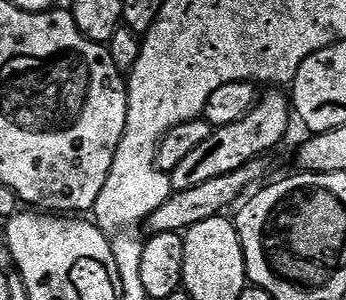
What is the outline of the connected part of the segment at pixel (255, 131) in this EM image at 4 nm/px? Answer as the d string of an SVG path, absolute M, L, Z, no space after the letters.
M281 90L266 92L269 93L266 96L264 93L258 99L257 105L242 120L214 130L207 142L191 150L191 154L187 154L187 158L183 158L179 166L175 166L171 174L174 192L191 190L191 186L203 186L203 182L211 182L211 178L219 178L223 174L239 170L239 166L250 164L251 161L269 154L265 152L271 151L288 134L289 116L291 120L290 97L286 93L284 96L281 93L284 91Z

